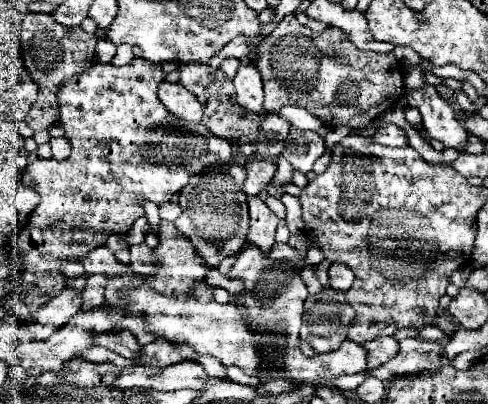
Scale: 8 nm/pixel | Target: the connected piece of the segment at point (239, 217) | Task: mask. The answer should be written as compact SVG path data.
M215 164L215 168L207 168L207 172L195 174L191 184L183 188L179 194L181 216L175 220L177 230L191 240L197 250L197 256L213 270L231 254L239 254L247 244L249 234L249 212L247 212L247 196L243 196L243 180L245 170L241 164Z

